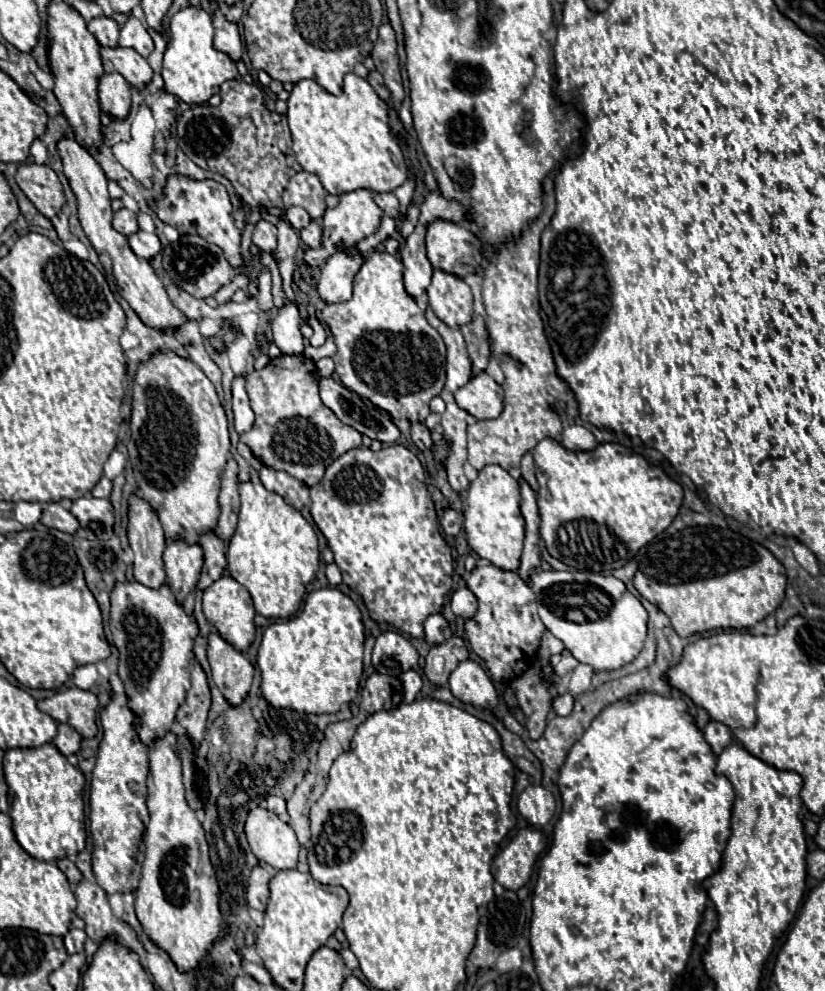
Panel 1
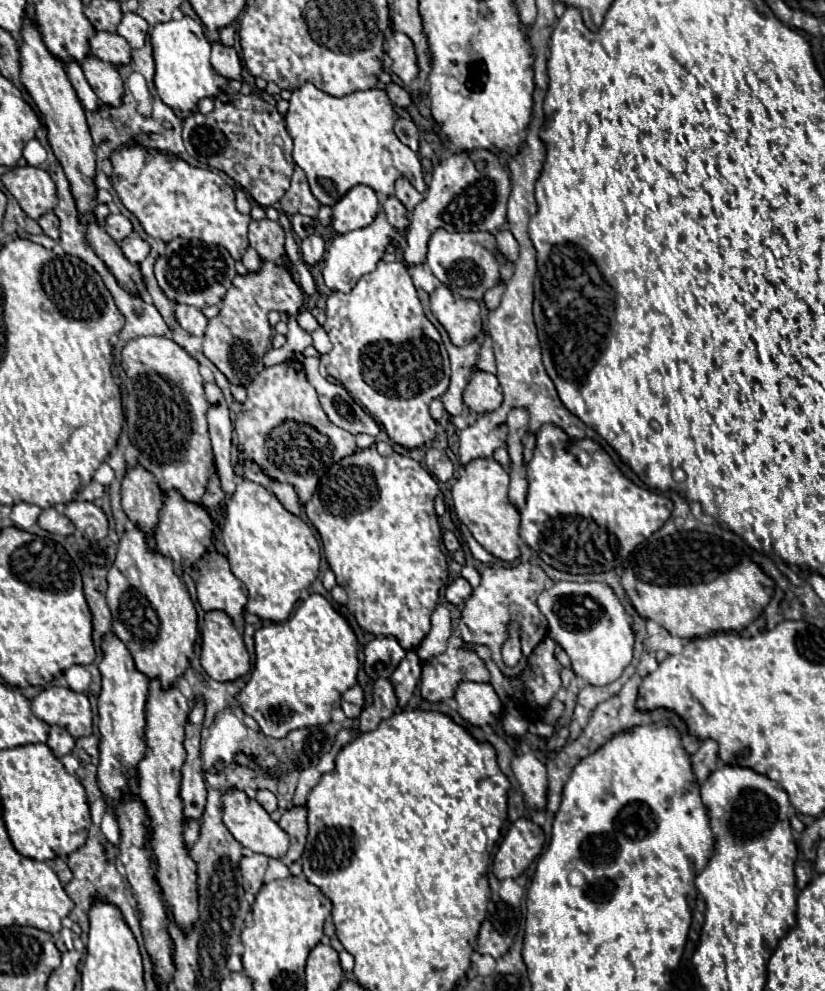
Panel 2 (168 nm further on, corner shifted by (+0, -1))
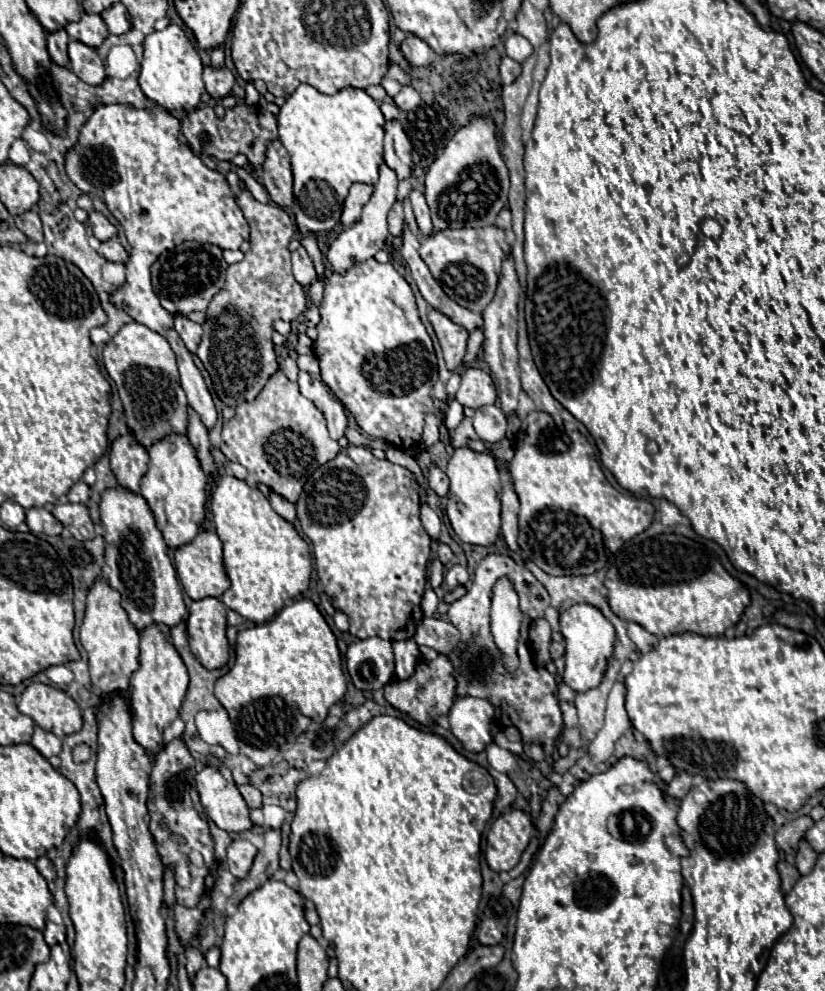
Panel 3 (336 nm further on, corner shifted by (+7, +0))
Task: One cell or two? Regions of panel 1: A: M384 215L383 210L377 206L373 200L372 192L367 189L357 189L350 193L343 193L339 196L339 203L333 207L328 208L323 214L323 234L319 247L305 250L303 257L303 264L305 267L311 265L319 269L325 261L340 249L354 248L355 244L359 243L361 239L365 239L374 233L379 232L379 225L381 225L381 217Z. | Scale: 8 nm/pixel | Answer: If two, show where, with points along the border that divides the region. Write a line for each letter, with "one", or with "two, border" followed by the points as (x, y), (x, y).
A: one

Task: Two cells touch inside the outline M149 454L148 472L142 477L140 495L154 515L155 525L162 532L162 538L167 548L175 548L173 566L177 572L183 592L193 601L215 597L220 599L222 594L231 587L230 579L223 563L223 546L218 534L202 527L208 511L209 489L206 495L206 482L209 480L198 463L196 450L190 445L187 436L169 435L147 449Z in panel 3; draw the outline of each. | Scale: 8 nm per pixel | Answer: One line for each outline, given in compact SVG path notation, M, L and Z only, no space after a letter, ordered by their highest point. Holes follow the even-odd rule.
M169 435L147 451L148 472L142 477L140 495L152 511L156 528L162 532L167 548L182 547L191 543L202 528L208 511L209 489L206 495L206 482L209 483L209 480L187 436Z
M202 527L191 543L177 547L175 550L172 560L177 578L179 578L179 583L183 587L183 592L193 601L206 599L206 597L220 599L222 594L231 587L223 563L223 546L216 532L208 531Z

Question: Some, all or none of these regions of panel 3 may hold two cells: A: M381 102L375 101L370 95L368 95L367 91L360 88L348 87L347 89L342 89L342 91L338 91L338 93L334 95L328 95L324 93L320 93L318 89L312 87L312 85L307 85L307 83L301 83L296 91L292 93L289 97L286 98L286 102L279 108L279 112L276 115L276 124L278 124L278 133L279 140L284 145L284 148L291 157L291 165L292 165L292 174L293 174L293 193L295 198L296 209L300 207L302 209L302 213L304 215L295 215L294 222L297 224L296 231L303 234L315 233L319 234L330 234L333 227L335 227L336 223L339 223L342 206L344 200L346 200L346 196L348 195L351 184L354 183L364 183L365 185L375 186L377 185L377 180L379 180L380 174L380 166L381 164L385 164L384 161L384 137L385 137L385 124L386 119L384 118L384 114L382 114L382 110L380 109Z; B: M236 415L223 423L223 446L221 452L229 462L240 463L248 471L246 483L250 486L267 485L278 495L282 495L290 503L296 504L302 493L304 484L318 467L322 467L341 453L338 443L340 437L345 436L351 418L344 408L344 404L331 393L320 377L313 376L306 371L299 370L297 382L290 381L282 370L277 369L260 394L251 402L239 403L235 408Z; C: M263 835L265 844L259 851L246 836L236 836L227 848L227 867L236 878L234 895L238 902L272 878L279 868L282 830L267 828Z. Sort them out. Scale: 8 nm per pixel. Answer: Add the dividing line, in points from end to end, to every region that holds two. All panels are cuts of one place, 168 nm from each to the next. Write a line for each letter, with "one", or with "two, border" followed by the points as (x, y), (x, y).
A: one
B: two, border (297, 381), (299, 391), (321, 412), (325, 419), (328, 433), (336, 440)
C: two, border (257, 850), (247, 874), (243, 878), (236, 880)

